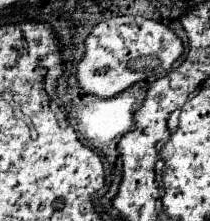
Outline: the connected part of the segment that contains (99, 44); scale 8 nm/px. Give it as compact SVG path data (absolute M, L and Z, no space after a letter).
M111 17L85 39L85 57L77 65L77 81L85 93L113 97L139 81L147 81L149 73L167 73L181 55L183 41L167 25L145 17Z

